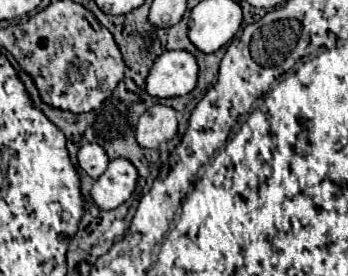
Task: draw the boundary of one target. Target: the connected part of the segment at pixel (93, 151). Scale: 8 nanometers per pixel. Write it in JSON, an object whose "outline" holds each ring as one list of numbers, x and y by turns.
{"outline":[[95,143,83,145,77,153,77,161,79,161,79,167,93,179,97,179,107,169,107,163,109,163,105,149]]}

